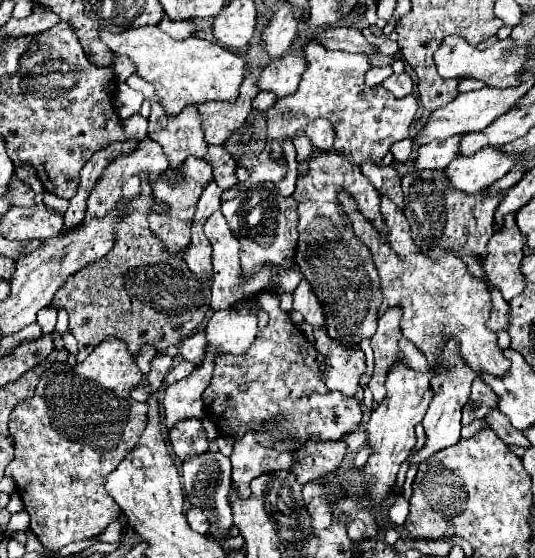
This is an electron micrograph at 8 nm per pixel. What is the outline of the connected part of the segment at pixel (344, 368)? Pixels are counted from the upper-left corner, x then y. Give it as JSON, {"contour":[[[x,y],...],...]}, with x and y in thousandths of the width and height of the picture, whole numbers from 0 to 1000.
{"contour":[[[607,586],[593,590],[585,604],[589,604],[589,625],[607,640],[600,665],[615,701],[634,701],[641,704],[641,711],[664,711],[675,672],[682,668],[679,629],[671,622],[652,625],[634,618],[611,600]]]}

